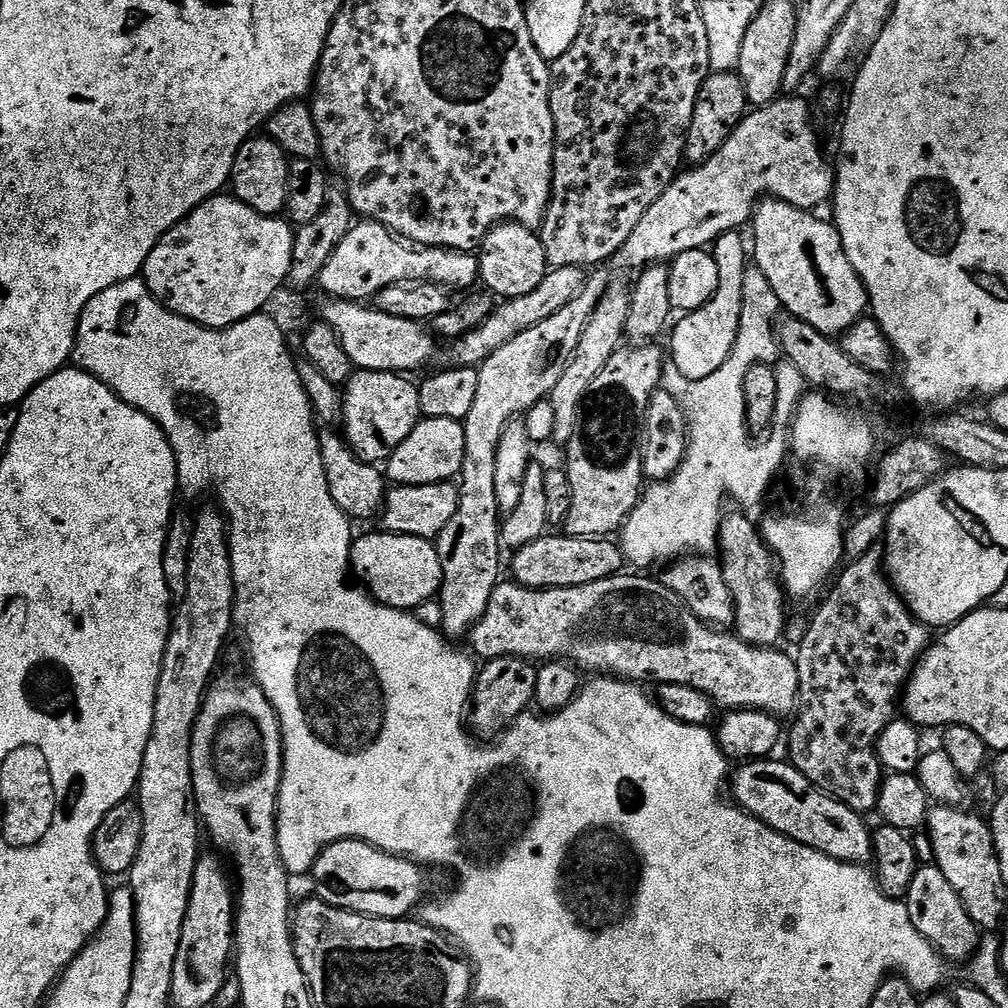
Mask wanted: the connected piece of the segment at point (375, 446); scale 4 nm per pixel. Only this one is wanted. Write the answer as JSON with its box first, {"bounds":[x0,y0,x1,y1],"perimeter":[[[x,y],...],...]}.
{"bounds":[342,371,420,465],"perimeter":[[[353,371],[347,384],[343,385],[344,419],[342,435],[348,441],[358,459],[365,464],[379,465],[386,462],[410,438],[414,426],[420,423],[419,387],[411,384],[409,377],[394,372]]]}

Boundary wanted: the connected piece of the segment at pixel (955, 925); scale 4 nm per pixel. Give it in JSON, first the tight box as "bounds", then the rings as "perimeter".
{"bounds":[906,866,982,965],"perimeter":[[[938,866],[931,867],[917,867],[914,882],[910,884],[906,897],[910,922],[914,922],[914,930],[918,930],[926,942],[933,944],[945,961],[952,963],[953,960],[954,963],[963,965],[975,956],[982,933],[970,918],[962,898],[958,898],[954,886],[950,886],[944,871]]]}

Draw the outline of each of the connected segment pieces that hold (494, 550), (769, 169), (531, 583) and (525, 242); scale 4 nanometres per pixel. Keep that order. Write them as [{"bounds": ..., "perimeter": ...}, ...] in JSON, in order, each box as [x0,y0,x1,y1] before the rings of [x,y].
[{"bounds":[434,266,614,642],"perimeter":[[[604,266],[597,267],[585,279],[581,292],[573,300],[566,302],[566,306],[562,306],[558,314],[550,314],[550,318],[538,322],[538,326],[530,326],[530,330],[522,330],[518,338],[510,338],[506,346],[494,350],[494,354],[490,354],[490,358],[486,358],[484,363],[479,365],[478,391],[470,406],[470,414],[466,414],[466,418],[462,421],[466,450],[458,477],[460,489],[458,511],[454,513],[454,518],[450,518],[450,522],[446,522],[446,530],[442,530],[442,534],[434,541],[438,558],[442,562],[442,582],[438,593],[438,601],[442,608],[442,632],[449,641],[456,642],[459,636],[467,637],[471,633],[473,626],[482,618],[482,614],[486,614],[486,606],[490,606],[490,598],[494,594],[496,585],[502,580],[500,576],[502,513],[498,506],[498,494],[494,490],[498,442],[502,442],[502,430],[506,430],[511,420],[523,417],[530,406],[534,406],[539,400],[551,397],[554,386],[558,386],[558,378],[562,378],[578,346],[578,338],[582,338],[582,330],[586,330],[586,322],[590,322],[590,314],[594,314],[602,294],[606,294],[609,284],[613,283],[614,276],[611,276],[606,269],[607,267]]]},{"bounds":[610,94,836,272],"perimeter":[[[788,94],[749,111],[709,160],[689,167],[689,172],[681,171],[662,198],[658,198],[658,202],[642,214],[642,222],[634,226],[634,234],[630,234],[630,238],[626,238],[626,242],[614,253],[610,267],[616,272],[628,272],[631,268],[643,270],[649,264],[671,262],[686,250],[707,249],[722,234],[743,229],[743,224],[745,227],[751,221],[762,198],[781,200],[805,210],[820,210],[816,208],[822,207],[827,200],[829,203],[836,190],[836,169],[833,161],[824,157],[824,148],[812,125],[812,112],[807,102],[796,98]]]},{"bounds":[511,536,626,588],"perimeter":[[[539,536],[534,542],[515,549],[511,579],[523,588],[573,588],[621,575],[626,561],[615,539],[594,536]]]},{"bounds":[478,222,550,300],"perimeter":[[[511,222],[495,224],[484,235],[478,255],[480,257],[480,280],[483,287],[493,297],[504,300],[513,300],[522,298],[522,294],[531,294],[542,282],[542,278],[546,278],[550,270],[546,250],[542,246],[539,235],[533,229],[521,224]]]}]

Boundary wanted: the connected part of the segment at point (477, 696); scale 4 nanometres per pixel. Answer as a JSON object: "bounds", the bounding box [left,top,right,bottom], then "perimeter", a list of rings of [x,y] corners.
{"bounds":[470,656,538,742],"perimeter":[[[503,656],[487,661],[483,667],[477,671],[476,684],[472,687],[470,732],[481,741],[492,742],[533,707],[538,682],[537,665],[520,656]]]}

